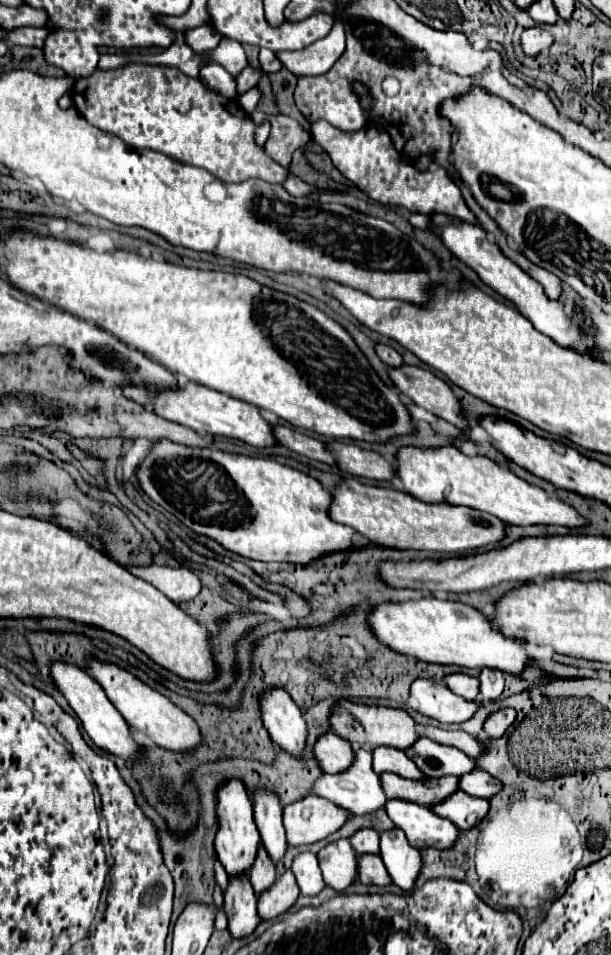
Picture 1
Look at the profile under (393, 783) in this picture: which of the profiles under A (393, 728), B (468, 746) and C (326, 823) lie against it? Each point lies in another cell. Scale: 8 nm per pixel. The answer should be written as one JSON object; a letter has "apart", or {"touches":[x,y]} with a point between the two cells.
{"A":"apart","B":"apart","C":"apart"}

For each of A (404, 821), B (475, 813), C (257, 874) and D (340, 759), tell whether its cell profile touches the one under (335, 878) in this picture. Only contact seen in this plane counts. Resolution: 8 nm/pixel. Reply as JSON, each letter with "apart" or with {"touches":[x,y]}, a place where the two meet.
{"A":"apart","B":"apart","C":"apart","D":"apart"}

